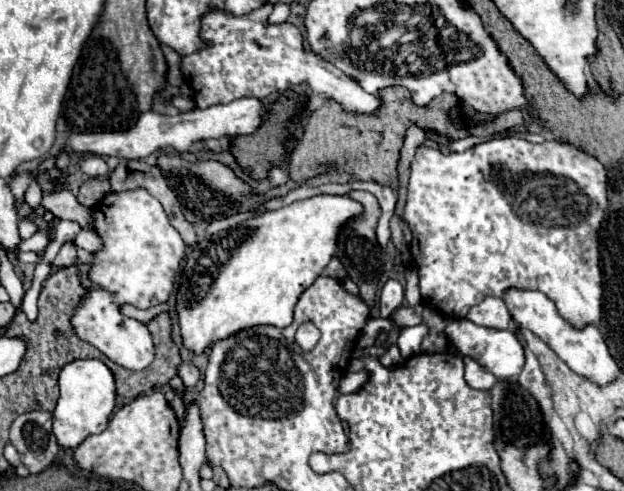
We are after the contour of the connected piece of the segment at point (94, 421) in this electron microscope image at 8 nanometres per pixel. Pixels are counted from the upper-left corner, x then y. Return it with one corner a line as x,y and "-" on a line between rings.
96,358
74,360
60,372
60,398
54,408
54,434
64,448
76,448
92,434
100,434
110,420
116,402
116,380
112,370

